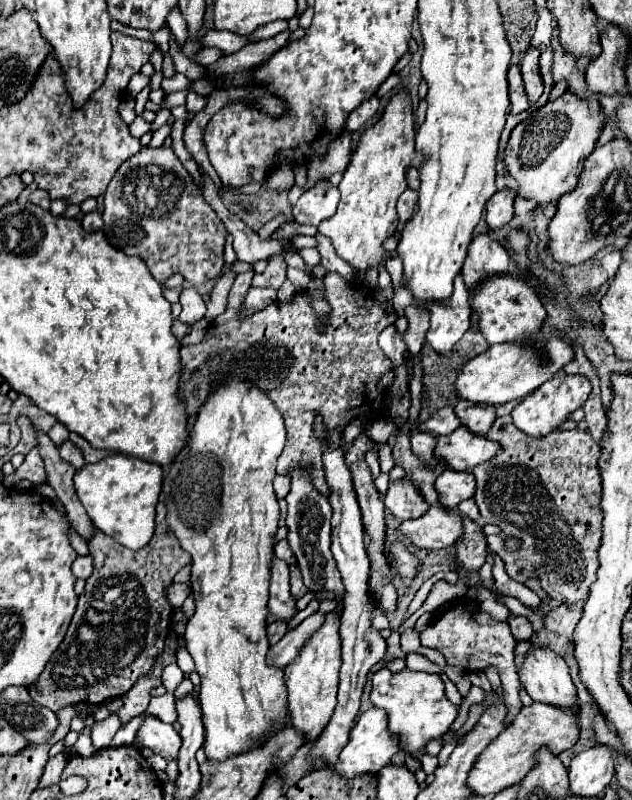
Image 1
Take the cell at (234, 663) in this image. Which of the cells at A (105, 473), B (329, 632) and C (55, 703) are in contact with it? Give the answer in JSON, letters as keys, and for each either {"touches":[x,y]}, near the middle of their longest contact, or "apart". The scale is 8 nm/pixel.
{"A":{"touches":[162,482]},"B":{"touches":[286,695]},"C":{"touches":[174,534]}}

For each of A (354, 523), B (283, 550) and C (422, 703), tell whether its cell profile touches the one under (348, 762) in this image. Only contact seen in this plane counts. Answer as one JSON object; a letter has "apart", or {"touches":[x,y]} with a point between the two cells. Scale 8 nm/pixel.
{"A":{"touches":[345,743]},"B":"apart","C":{"touches":[387,727]}}

